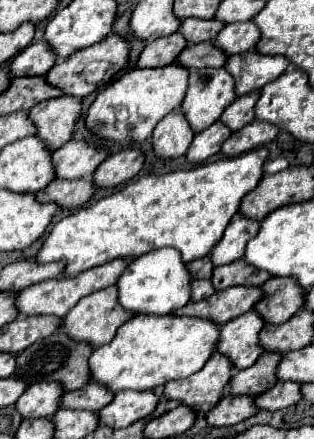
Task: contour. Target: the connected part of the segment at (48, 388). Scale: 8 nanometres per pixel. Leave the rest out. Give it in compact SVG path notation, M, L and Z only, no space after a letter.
M36 382L26 388L26 392L16 400L16 410L20 412L22 418L46 418L52 416L58 410L58 400L64 392L60 392L60 384L52 382Z

